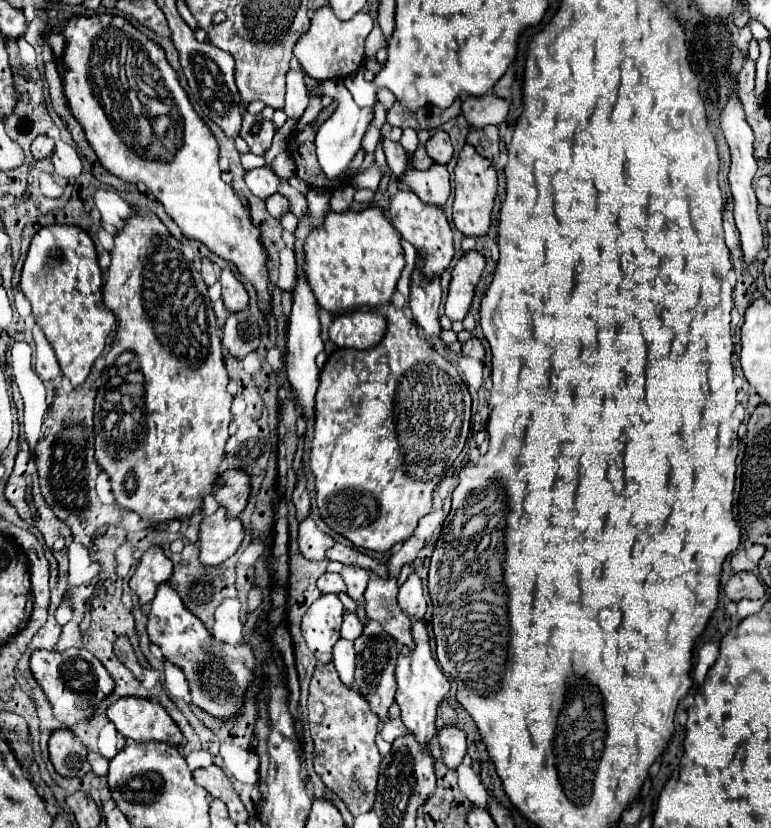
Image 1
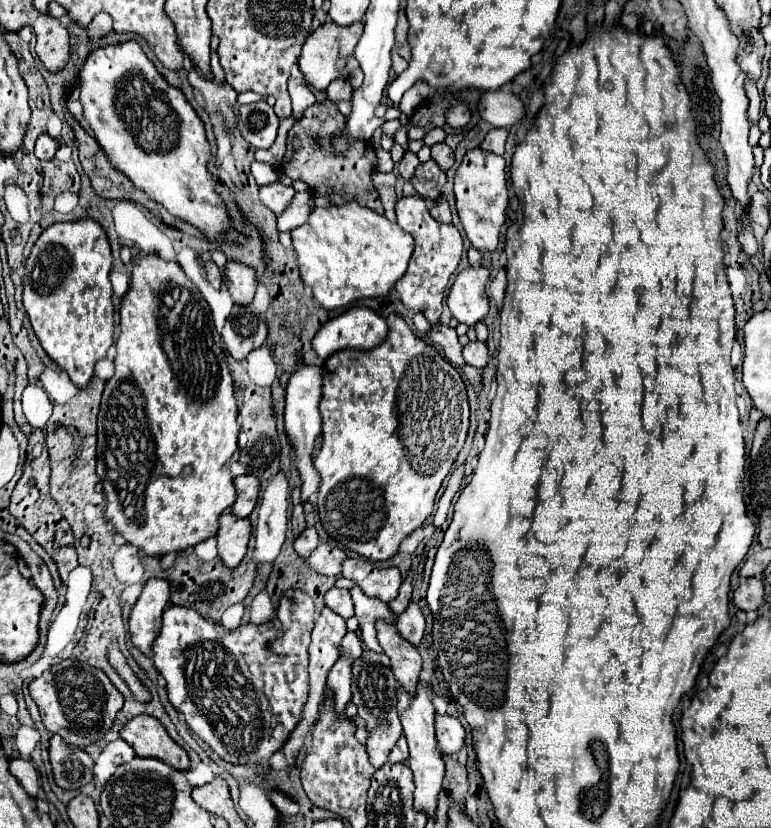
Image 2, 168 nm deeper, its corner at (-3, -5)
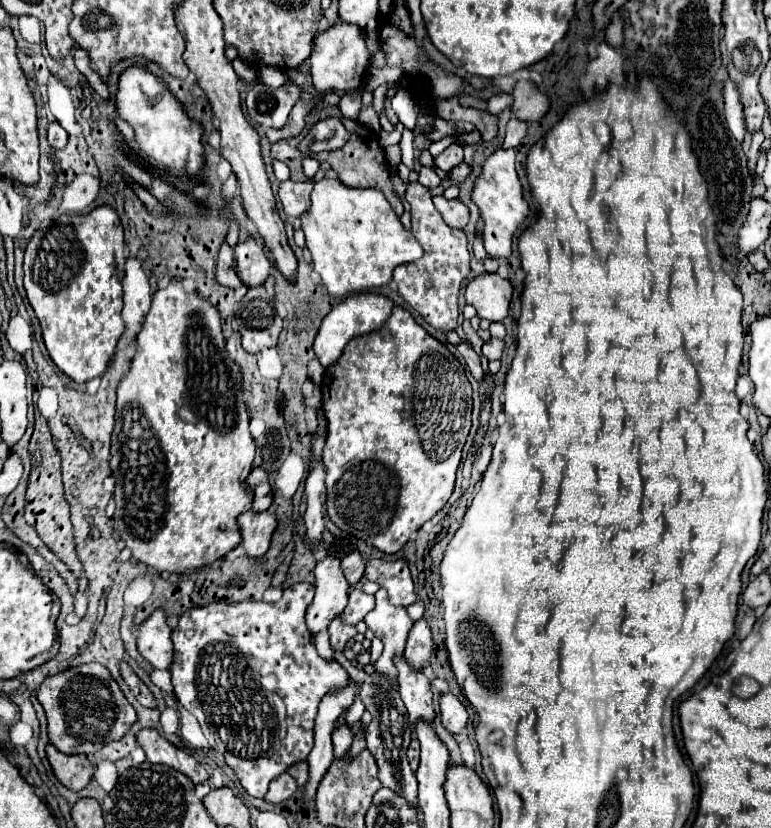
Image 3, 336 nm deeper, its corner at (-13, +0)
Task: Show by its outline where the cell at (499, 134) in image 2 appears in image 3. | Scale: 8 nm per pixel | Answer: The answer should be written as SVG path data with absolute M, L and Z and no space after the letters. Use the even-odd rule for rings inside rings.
M511 118L507 124L507 132L505 132L505 140L503 140L503 148L517 148L521 144L521 140L527 134L527 124L523 120Z

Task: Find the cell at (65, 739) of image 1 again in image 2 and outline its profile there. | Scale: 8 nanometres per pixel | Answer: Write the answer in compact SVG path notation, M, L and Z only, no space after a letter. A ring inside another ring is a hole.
M59 735L51 737L49 759L53 779L61 789L79 789L93 779L93 759L85 749L69 747Z

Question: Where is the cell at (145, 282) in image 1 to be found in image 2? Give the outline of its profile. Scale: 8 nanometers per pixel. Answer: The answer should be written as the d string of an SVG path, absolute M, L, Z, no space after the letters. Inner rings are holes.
M147 253L147 255L135 255L131 261L131 285L129 291L121 299L121 335L115 343L117 347L117 357L115 357L115 375L105 383L103 399L101 399L101 411L99 411L99 421L97 421L97 475L103 483L105 497L107 497L107 519L115 529L125 537L127 543L139 547L147 555L165 555L169 551L181 551L187 547L193 547L195 543L213 537L219 527L219 515L235 503L235 487L233 479L225 467L225 463L235 455L237 451L237 437L239 437L239 427L235 423L237 419L237 401L235 401L235 391L233 391L233 379L227 369L225 355L221 351L221 335L217 333L211 317L211 307L195 287L195 283L185 275L179 263L175 261L165 261L157 253Z

